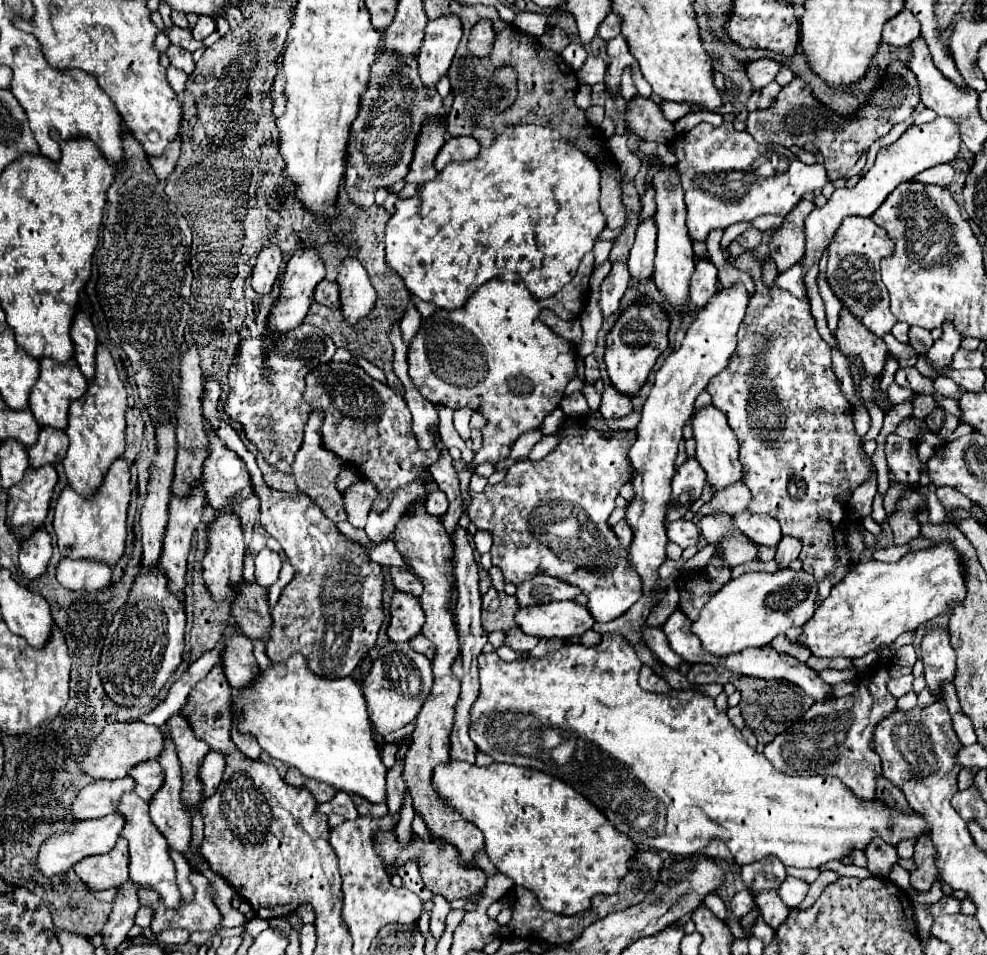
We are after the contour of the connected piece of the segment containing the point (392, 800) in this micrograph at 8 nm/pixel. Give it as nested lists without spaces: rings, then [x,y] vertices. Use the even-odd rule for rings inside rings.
[[[397,759],[395,765],[387,771],[387,806],[390,814],[401,811],[407,785],[402,778],[403,761]]]

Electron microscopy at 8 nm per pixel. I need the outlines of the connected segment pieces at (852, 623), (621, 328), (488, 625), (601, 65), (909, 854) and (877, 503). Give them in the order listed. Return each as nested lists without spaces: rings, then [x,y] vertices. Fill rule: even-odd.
[[[937,543],[903,555],[895,563],[861,561],[837,583],[829,597],[805,623],[799,643],[805,643],[817,657],[863,657],[883,643],[893,643],[901,633],[961,605],[967,595],[965,563],[953,543]]]
[[[641,303],[631,305],[627,311],[621,313],[617,323],[607,335],[607,349],[605,349],[605,365],[611,377],[613,387],[633,397],[647,381],[657,357],[667,349],[667,329],[669,321],[667,315],[655,303]]]
[[[493,587],[483,595],[481,607],[481,621],[485,631],[509,631],[515,629],[515,613],[517,613],[517,599],[509,597],[507,593],[499,593]]]
[[[589,57],[585,61],[585,65],[577,71],[577,77],[579,77],[579,83],[595,85],[595,83],[601,83],[605,79],[605,71],[607,71],[607,65],[603,59]]]
[[[914,839],[901,841],[896,847],[899,857],[903,859],[913,859],[915,843],[916,840]]]
[[[877,493],[875,495],[875,499],[873,499],[873,513],[871,513],[871,517],[877,521],[877,523],[883,523],[885,519],[887,519],[887,513],[885,513],[885,509],[883,509],[883,497]]]

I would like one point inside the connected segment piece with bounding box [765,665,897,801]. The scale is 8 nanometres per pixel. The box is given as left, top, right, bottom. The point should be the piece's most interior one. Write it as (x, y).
(837, 735)

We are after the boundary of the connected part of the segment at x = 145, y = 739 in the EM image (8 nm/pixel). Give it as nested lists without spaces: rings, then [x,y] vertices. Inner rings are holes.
[[[141,721],[111,723],[91,743],[89,755],[81,761],[81,769],[85,773],[89,773],[93,779],[123,779],[129,775],[129,771],[137,763],[159,759],[163,741],[165,741],[165,737],[163,737],[161,727],[153,727],[153,725],[147,725]]]

